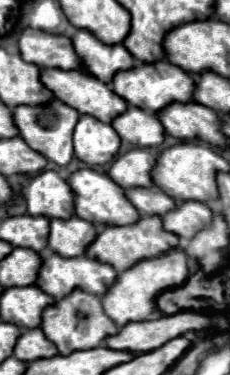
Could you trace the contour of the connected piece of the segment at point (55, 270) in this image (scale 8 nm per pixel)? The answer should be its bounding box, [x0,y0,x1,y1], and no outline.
[36,253,116,299]

